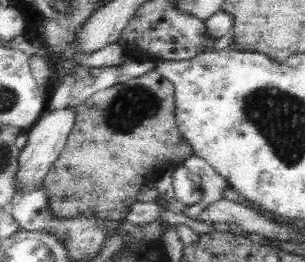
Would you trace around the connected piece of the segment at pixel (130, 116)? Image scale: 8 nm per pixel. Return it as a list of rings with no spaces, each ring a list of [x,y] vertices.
[[[150,70],[144,76],[128,78],[102,92],[92,94],[88,100],[76,106],[76,124],[68,136],[66,148],[44,176],[44,188],[50,196],[50,210],[58,218],[76,218],[86,210],[98,218],[126,220],[130,206],[138,202],[138,190],[154,184],[158,176],[166,174],[174,162],[182,162],[194,154],[190,142],[180,134],[174,114],[174,84],[168,82],[158,70]]]

